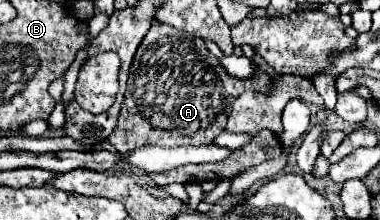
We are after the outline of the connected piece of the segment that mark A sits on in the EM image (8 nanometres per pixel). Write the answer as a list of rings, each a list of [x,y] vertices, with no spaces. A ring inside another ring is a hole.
[[[153,22],[133,58],[119,122],[109,142],[117,152],[127,154],[139,146],[159,144],[159,138],[173,138],[173,134],[179,134],[180,142],[172,147],[198,145],[191,140],[203,140],[205,130],[204,144],[212,144],[226,128],[231,98],[243,90],[267,90],[267,86],[271,86],[269,74],[259,72],[247,80],[237,80],[219,66],[201,38]]]

